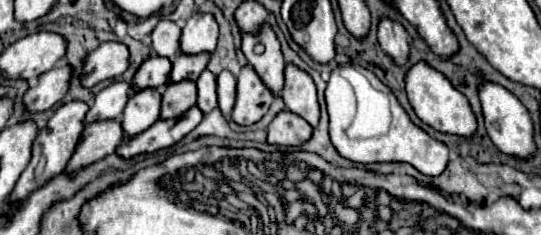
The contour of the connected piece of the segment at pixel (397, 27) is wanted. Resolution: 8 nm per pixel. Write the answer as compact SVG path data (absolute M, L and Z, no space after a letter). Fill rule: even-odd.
M389 17L379 19L377 39L381 49L391 55L397 63L405 63L409 55L409 43L407 43L407 31L401 23L391 21Z

